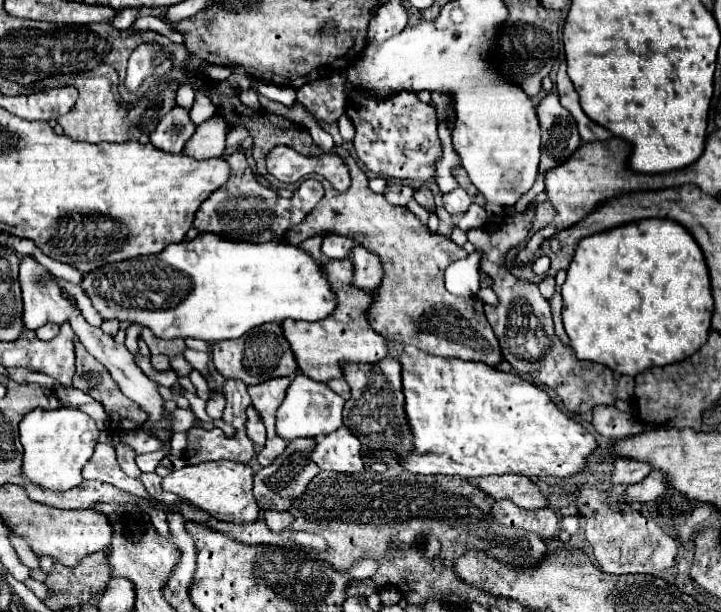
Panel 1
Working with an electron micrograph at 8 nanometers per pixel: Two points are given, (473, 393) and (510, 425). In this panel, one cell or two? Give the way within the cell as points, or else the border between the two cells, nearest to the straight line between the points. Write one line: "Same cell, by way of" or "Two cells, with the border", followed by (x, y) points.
Same cell, by way of (487, 416)

